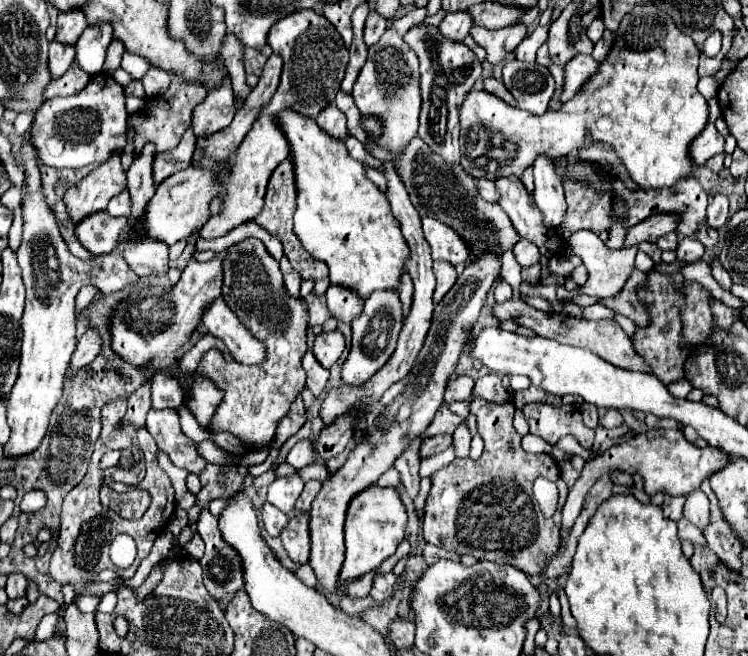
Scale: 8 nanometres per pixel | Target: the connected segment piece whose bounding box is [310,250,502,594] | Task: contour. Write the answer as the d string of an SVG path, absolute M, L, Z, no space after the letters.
M484 250L484 254L478 254L464 268L448 294L436 304L432 328L428 330L424 348L420 350L420 356L412 366L414 370L408 372L404 380L392 384L392 388L388 388L388 392L384 392L384 396L376 404L372 404L372 412L368 412L366 416L366 432L362 434L362 440L348 454L344 466L332 472L332 476L322 484L320 494L312 502L310 566L314 568L324 592L336 594L340 588L340 568L344 564L344 516L348 502L356 496L356 492L376 484L376 480L394 466L394 460L412 444L412 440L420 438L430 426L434 414L444 402L444 390L456 370L458 358L468 348L468 336L472 336L486 296L492 284L500 278L500 258L502 256L492 250Z

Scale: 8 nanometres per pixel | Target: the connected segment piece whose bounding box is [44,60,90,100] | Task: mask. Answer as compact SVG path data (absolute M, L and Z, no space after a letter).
M76 60L72 62L72 66L68 68L68 72L64 76L60 76L60 80L52 82L46 92L44 92L44 98L56 98L56 96L70 96L70 94L76 94L78 90L82 90L86 84L88 84L90 76L76 64Z

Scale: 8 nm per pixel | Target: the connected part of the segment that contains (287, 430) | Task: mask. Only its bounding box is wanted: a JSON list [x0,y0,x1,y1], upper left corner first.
[272,394,306,448]

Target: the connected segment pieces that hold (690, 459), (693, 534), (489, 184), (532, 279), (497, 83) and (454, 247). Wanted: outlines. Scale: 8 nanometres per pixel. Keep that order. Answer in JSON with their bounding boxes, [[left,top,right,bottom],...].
[[561,430,732,538],[678,518,706,548],[476,178,498,202],[521,263,542,284],[484,78,516,106],[422,216,470,266]]

